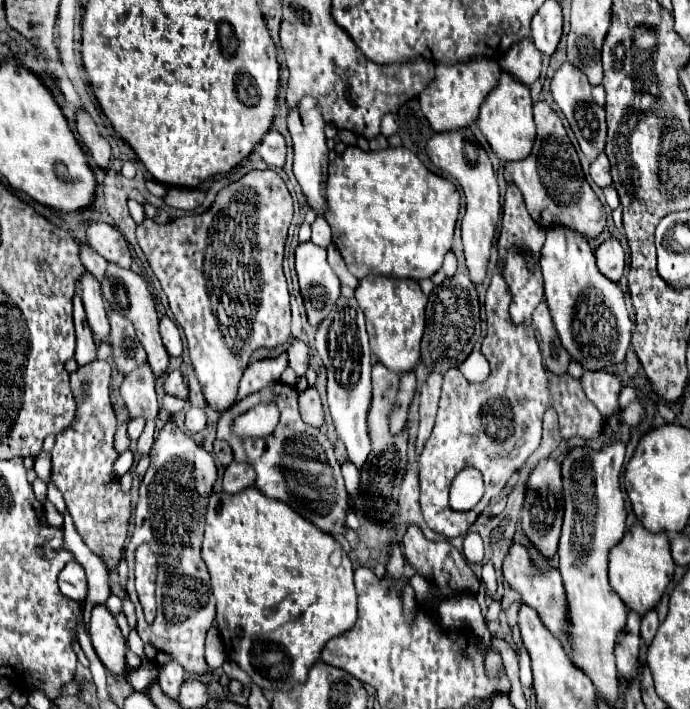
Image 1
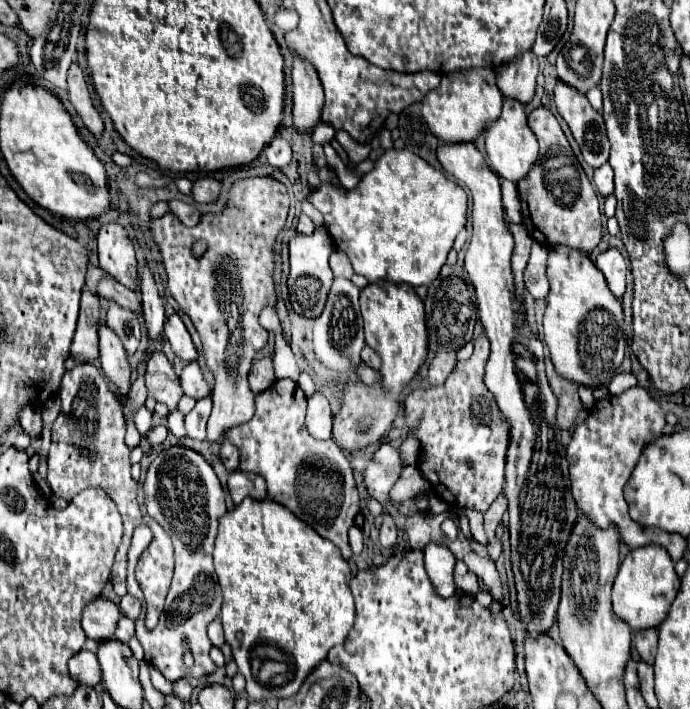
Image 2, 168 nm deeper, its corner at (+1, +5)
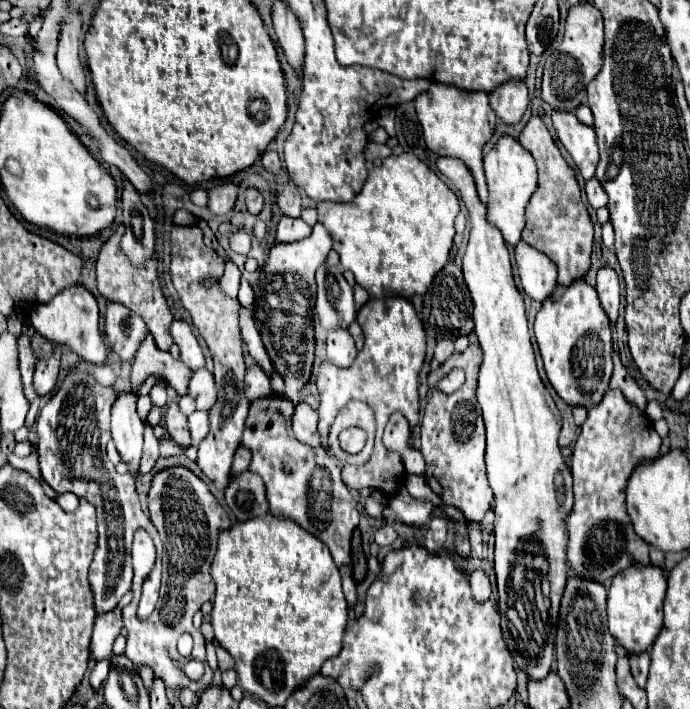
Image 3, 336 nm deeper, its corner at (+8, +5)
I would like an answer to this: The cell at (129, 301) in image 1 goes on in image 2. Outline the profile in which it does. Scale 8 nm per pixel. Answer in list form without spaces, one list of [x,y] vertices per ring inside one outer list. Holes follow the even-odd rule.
[[[155,354],[149,360],[145,380],[149,394],[153,394],[157,402],[163,402],[169,412],[177,410],[177,404],[183,396],[183,388],[179,384],[179,376],[175,374],[165,354]]]

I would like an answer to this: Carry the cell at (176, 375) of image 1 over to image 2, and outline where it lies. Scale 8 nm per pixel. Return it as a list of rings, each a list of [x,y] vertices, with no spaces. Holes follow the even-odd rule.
[[[191,362],[183,368],[183,374],[181,374],[181,386],[183,386],[183,392],[191,398],[205,398],[211,394],[209,390],[209,384],[203,376],[203,370],[197,362]]]

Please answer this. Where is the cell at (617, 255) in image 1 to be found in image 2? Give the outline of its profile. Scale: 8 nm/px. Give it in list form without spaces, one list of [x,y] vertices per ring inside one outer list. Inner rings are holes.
[[[609,248],[607,252],[601,252],[597,256],[595,264],[603,272],[609,290],[615,294],[617,300],[621,300],[627,288],[627,264],[621,252],[617,248]]]

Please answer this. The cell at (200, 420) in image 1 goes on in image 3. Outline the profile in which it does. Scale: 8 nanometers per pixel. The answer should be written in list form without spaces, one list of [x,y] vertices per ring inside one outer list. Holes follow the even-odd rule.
[[[196,410],[188,416],[188,430],[192,436],[192,444],[198,446],[202,442],[202,438],[208,434],[208,412],[204,410]]]

